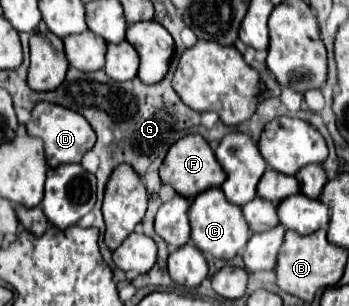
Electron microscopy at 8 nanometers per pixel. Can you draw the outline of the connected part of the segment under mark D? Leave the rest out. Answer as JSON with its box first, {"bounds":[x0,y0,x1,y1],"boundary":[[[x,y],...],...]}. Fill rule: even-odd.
{"bounds":[26,102,96,168],"boundary":[[[40,102],[34,106],[32,120],[26,124],[26,128],[28,128],[30,136],[44,140],[46,160],[48,160],[48,166],[52,166],[52,168],[60,166],[60,164],[68,164],[68,162],[80,162],[82,156],[96,142],[96,134],[92,130],[92,126],[88,126],[86,118],[82,118],[80,114],[76,114],[64,106],[56,106],[50,102]]]}

